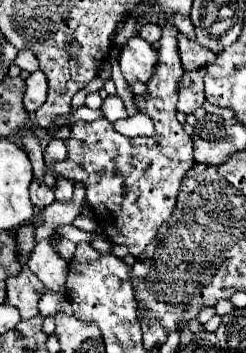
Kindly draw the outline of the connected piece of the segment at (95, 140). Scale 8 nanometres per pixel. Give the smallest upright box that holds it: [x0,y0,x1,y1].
[54,25,194,257]

